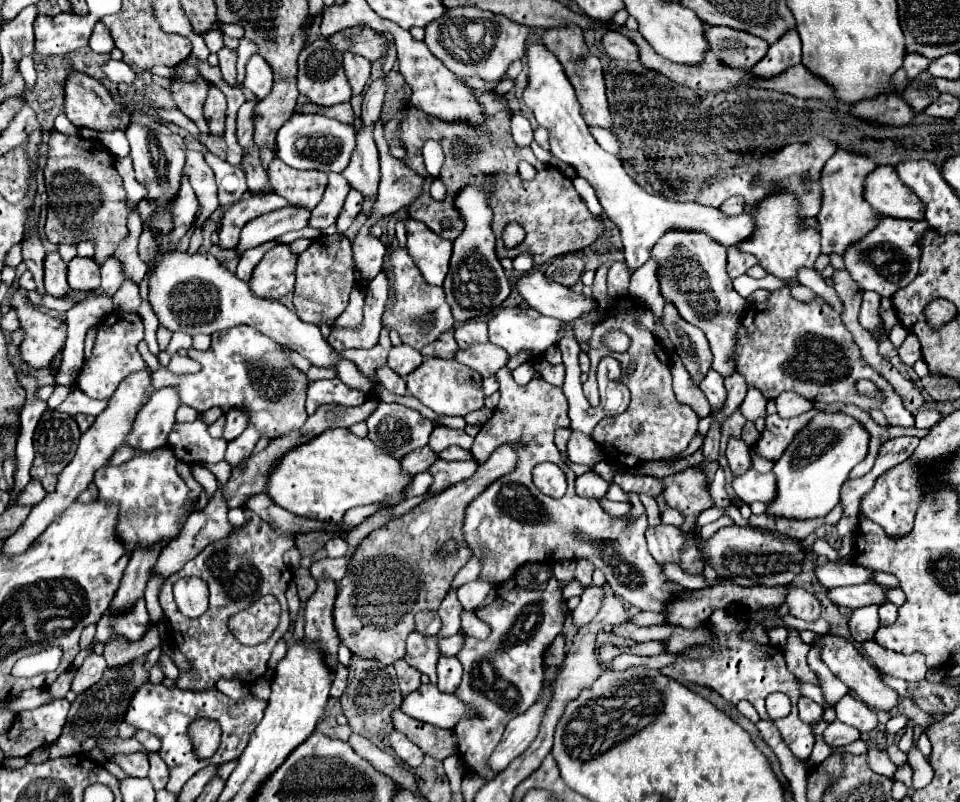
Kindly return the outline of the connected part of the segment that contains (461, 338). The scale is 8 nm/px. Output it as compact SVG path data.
M467 320L455 328L455 340L459 348L467 348L477 342L487 342L487 324L481 320Z

